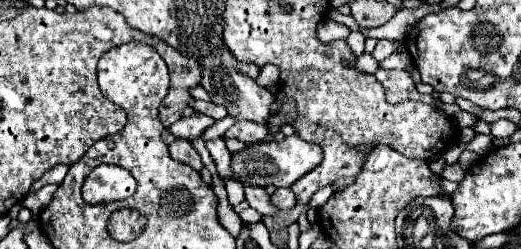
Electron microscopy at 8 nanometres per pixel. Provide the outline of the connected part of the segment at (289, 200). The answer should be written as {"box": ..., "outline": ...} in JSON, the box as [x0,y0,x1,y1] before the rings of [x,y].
{"box":[270,188,296,210],"outline":[[[278,188],[272,196],[270,196],[270,202],[274,208],[278,210],[288,210],[288,208],[294,208],[296,206],[296,198],[292,194],[290,188]]]}

